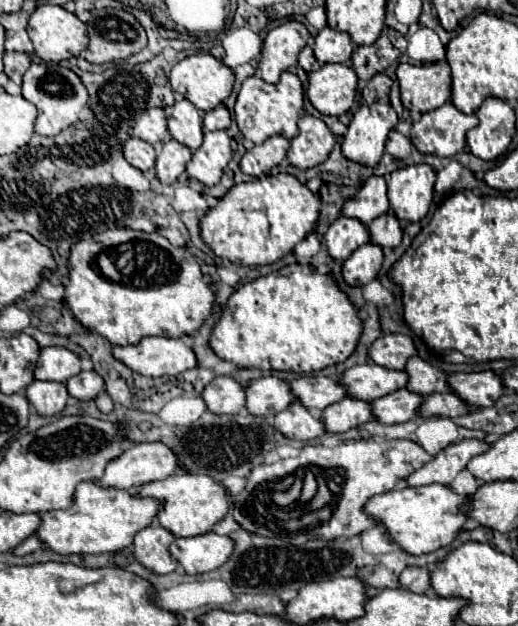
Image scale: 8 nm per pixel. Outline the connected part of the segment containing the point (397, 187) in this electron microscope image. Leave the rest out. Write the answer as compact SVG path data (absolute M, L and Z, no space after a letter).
M409 165L405 169L397 169L389 175L389 201L391 209L401 221L421 221L435 193L437 173L431 165Z

